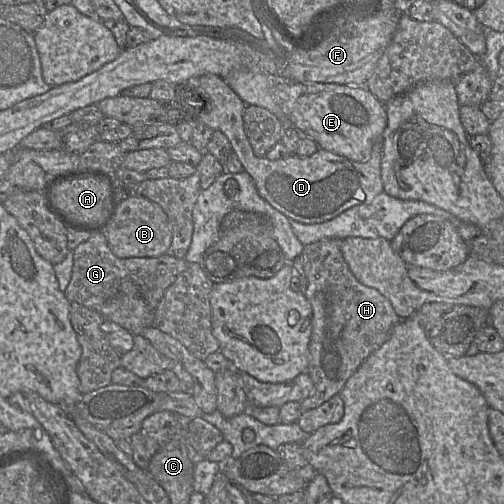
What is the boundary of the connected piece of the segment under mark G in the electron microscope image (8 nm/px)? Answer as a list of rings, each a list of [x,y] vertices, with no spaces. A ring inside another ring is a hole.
[[[103,233],[91,234],[88,240],[73,250],[73,255],[72,275],[64,294],[70,302],[77,302],[94,310],[118,292],[123,280],[129,279],[137,285],[150,309],[155,311],[166,289],[190,264],[185,258],[167,253],[158,257],[118,258],[113,254]]]

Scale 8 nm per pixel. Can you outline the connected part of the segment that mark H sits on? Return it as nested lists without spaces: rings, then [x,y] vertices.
[[[322,239],[304,246],[300,254],[308,285],[305,296],[313,309],[313,330],[309,344],[308,372],[314,383],[313,393],[300,402],[301,413],[314,409],[340,394],[348,379],[390,336],[392,328],[401,321],[390,301],[374,288],[360,283],[349,269],[342,250],[343,239]]]

